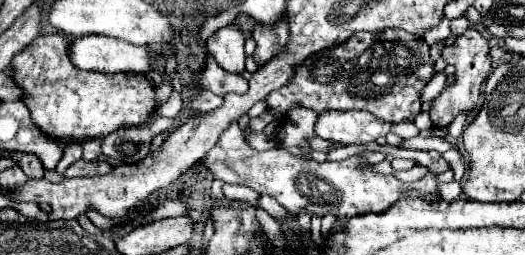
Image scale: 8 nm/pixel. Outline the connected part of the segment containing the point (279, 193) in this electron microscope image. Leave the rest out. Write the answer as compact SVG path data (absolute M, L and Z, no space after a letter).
M231 123L231 127L227 127L219 135L217 145L203 159L203 165L211 169L213 175L217 179L223 179L225 183L247 185L259 195L271 195L279 205L283 205L293 215L297 215L299 211L307 211L309 215L317 217L331 213L337 217L337 221L343 223L347 223L347 219L353 219L355 215L383 213L399 199L407 197L425 199L427 195L439 193L437 179L433 173L427 173L423 179L415 183L401 183L393 175L381 175L371 171L371 163L361 155L349 157L345 161L317 163L313 159L303 161L285 149L271 149L259 153L249 147L237 123Z

